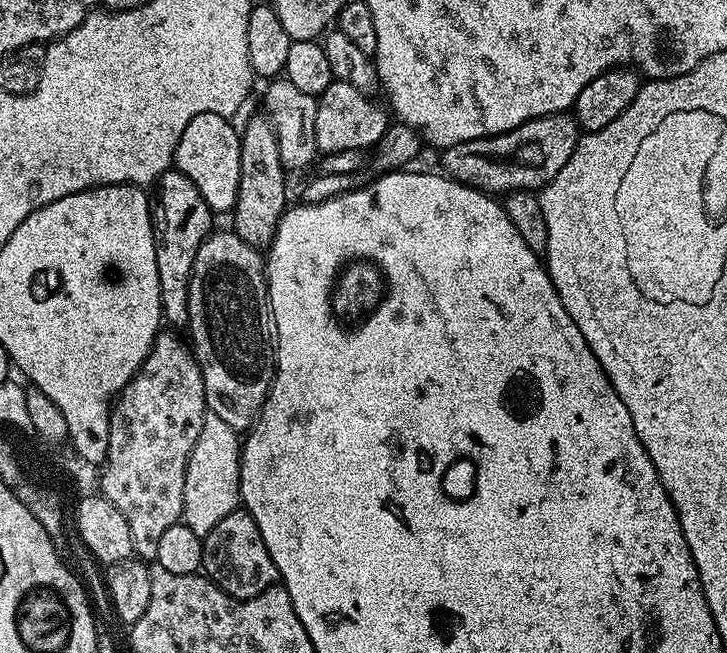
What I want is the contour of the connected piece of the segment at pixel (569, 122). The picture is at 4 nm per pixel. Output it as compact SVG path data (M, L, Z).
M555 112L549 116L539 116L528 120L522 126L506 134L478 138L470 142L455 144L439 153L443 175L469 184L489 194L507 194L539 190L550 183L554 174L570 162L582 129L576 123L575 115L568 112Z

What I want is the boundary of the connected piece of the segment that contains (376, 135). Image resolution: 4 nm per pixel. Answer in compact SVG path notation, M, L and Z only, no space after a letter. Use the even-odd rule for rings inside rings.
M333 79L330 86L316 102L316 117L314 118L314 138L316 151L320 154L341 152L342 150L375 149L376 143L386 134L390 123L389 113L383 103L375 104L369 93L358 90L350 82Z

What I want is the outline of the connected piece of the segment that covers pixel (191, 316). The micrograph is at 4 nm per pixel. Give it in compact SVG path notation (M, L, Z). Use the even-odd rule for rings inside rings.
M231 230L213 231L204 239L202 246L198 246L190 278L186 331L192 335L190 347L202 374L207 411L218 414L218 418L222 418L222 422L226 422L231 428L251 428L272 388L272 378L276 370L274 325L268 306L265 257L257 249L242 242L242 238L238 238Z

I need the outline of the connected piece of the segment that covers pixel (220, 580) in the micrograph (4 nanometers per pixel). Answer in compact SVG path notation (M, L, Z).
M237 510L226 514L210 534L203 536L202 572L213 580L223 592L239 600L249 600L262 594L277 583L278 573L266 542L262 542L262 530L250 513Z

